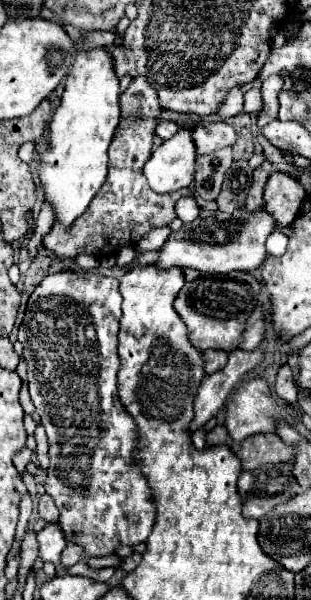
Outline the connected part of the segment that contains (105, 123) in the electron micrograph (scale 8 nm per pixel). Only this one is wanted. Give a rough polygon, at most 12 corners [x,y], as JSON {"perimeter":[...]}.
{"perimeter":[[77,50],[39,154],[39,188],[69,228],[107,178],[119,78]]}

